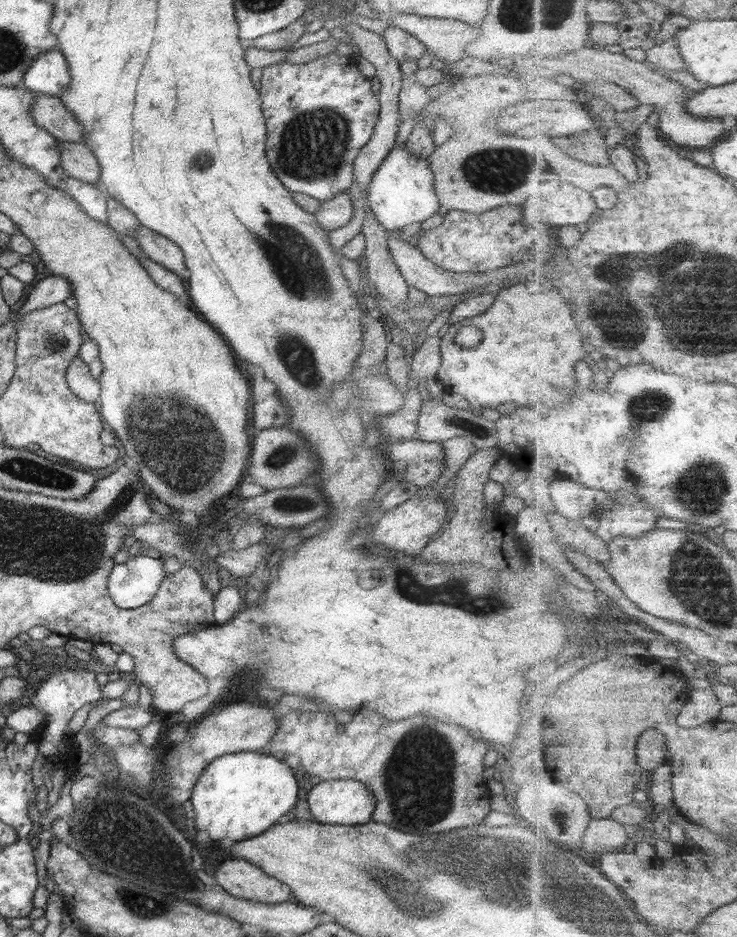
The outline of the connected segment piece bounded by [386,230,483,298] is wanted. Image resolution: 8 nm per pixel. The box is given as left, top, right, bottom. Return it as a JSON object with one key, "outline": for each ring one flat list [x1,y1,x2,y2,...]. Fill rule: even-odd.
{"outline":[[400,231,386,232,387,248,389,249,393,264,399,269,400,275,405,279,405,282,409,286,413,286,413,288,424,292,427,298,462,294,462,292,479,288,483,284,483,276,481,274,457,274,456,272,442,269,440,266,433,264,420,253,413,243,406,243,405,241,401,241,401,239,397,239,397,233]]}

